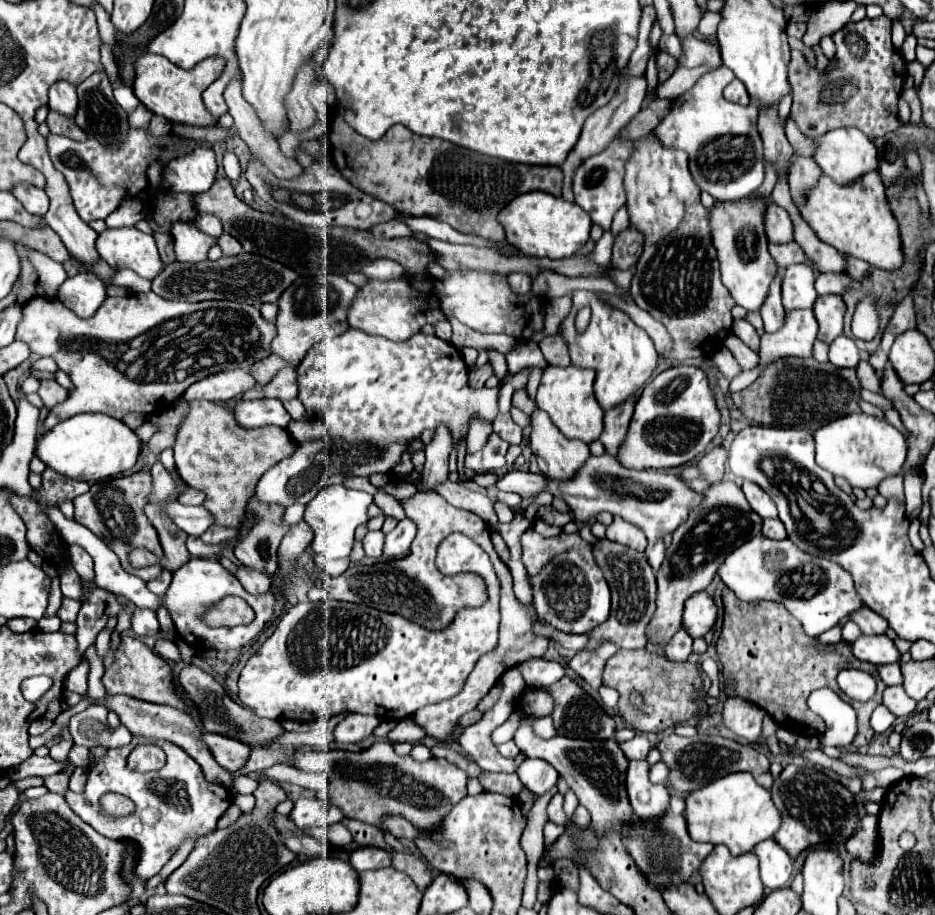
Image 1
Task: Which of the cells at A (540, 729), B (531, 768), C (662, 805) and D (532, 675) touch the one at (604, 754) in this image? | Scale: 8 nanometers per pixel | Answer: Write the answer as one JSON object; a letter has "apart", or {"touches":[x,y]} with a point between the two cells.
{"A":{"touches":[535,733]},"B":{"touches":[546,761]},"C":{"touches":[627,792]},"D":{"touches":[535,687]}}

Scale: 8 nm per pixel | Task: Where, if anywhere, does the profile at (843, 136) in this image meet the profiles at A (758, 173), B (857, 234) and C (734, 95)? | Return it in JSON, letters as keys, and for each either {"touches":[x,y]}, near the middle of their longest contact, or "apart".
{"A":"apart","B":{"touches":[850,180]},"C":"apart"}

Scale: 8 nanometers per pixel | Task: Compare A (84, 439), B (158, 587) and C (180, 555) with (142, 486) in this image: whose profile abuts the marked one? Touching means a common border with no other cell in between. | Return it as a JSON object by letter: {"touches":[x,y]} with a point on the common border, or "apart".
{"A":{"touches":[102,479]},"B":{"touches":[157,577]},"C":{"touches":[154,529]}}

